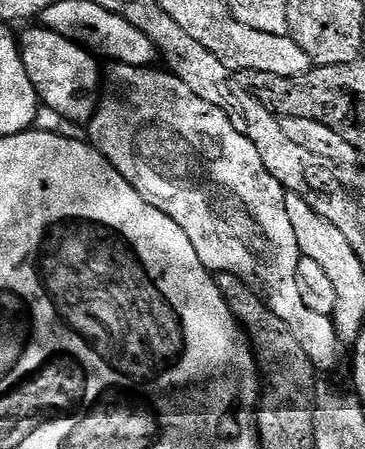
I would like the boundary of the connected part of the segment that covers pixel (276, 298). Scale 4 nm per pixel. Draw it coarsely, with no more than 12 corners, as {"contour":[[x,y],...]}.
{"contour":[[107,67],[91,145],[317,371],[286,191],[167,69]]}

